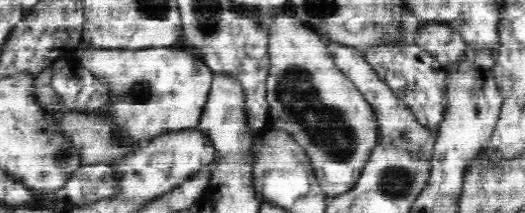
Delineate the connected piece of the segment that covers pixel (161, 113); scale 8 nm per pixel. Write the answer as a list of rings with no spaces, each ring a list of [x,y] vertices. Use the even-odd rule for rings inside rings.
[[[80,43],[77,44],[73,51],[70,53],[70,56],[75,56],[77,61],[83,65],[87,70],[91,71],[99,80],[102,82],[110,82],[112,86],[112,94],[109,98],[109,103],[113,105],[115,115],[117,115],[117,121],[119,125],[122,125],[122,128],[126,128],[126,132],[131,134],[131,137],[135,138],[155,138],[165,133],[170,133],[171,131],[181,131],[182,129],[188,129],[197,127],[202,119],[203,113],[206,110],[206,104],[209,100],[210,90],[212,87],[212,76],[213,71],[201,60],[193,60],[193,54],[187,54],[187,52],[171,52],[169,48],[99,48],[94,44]]]

